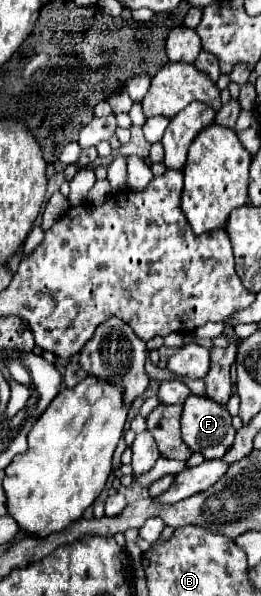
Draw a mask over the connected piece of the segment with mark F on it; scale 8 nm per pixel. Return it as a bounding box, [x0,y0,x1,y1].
[182,394,236,460]

